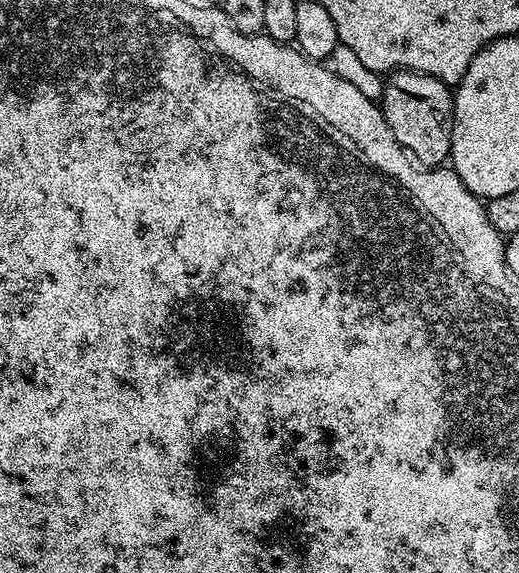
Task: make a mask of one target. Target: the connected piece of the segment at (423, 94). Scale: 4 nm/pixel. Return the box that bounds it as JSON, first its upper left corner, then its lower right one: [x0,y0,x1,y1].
[381,70,455,168]

